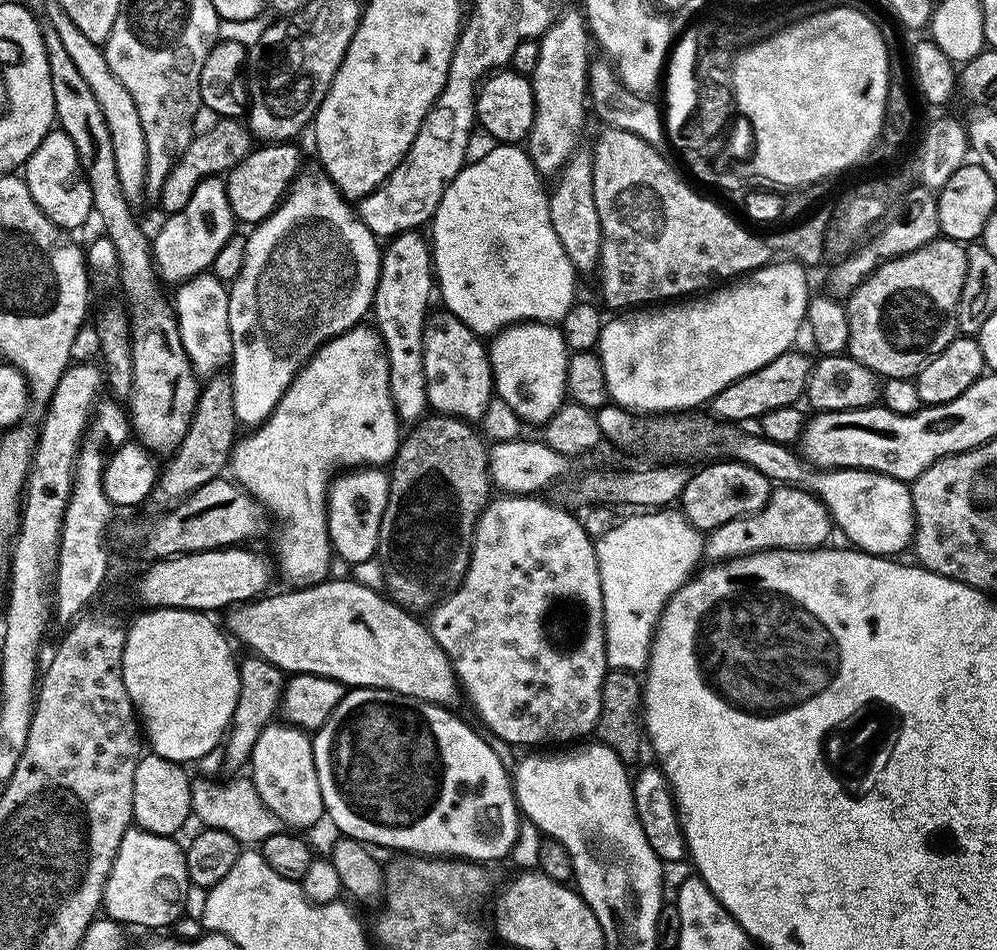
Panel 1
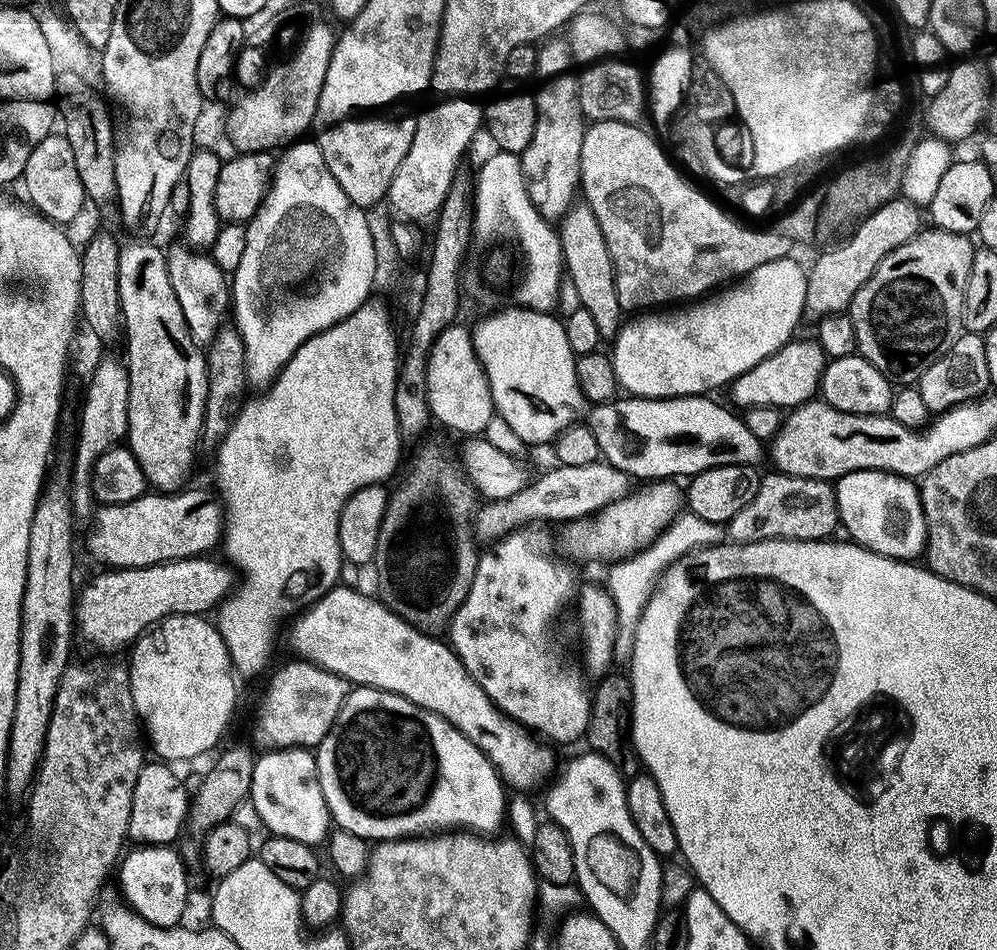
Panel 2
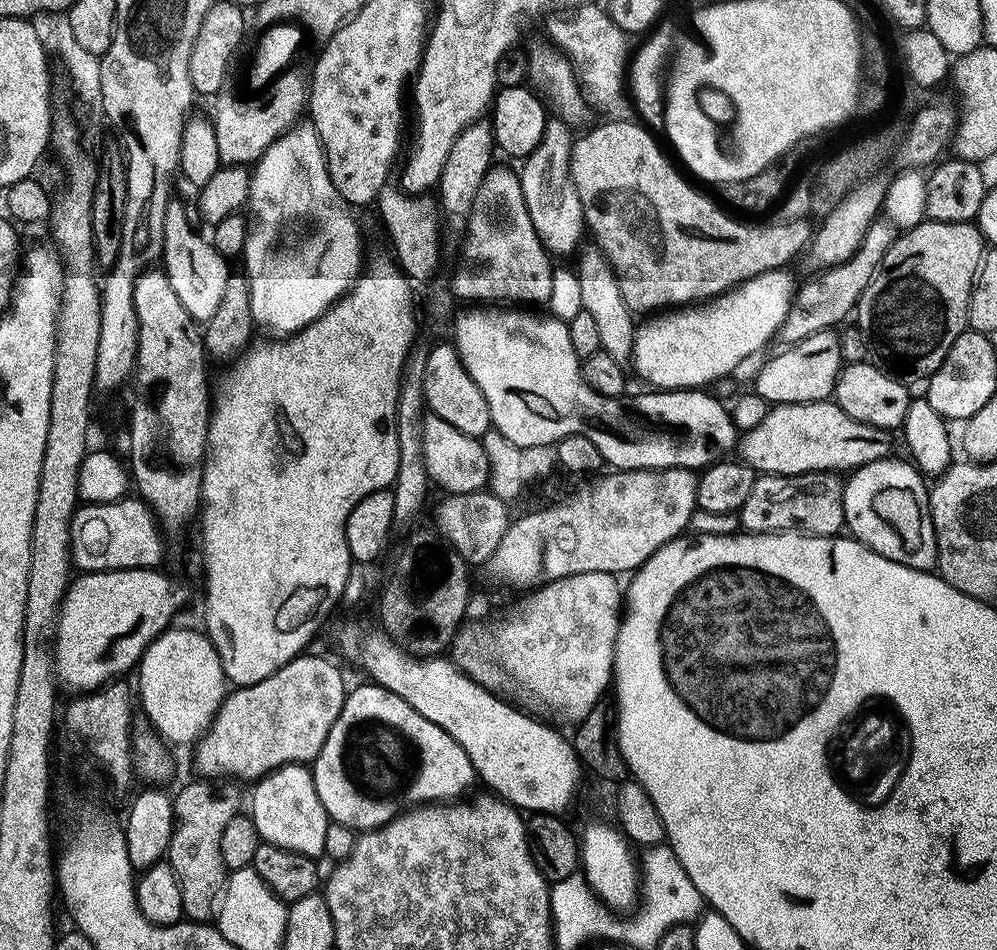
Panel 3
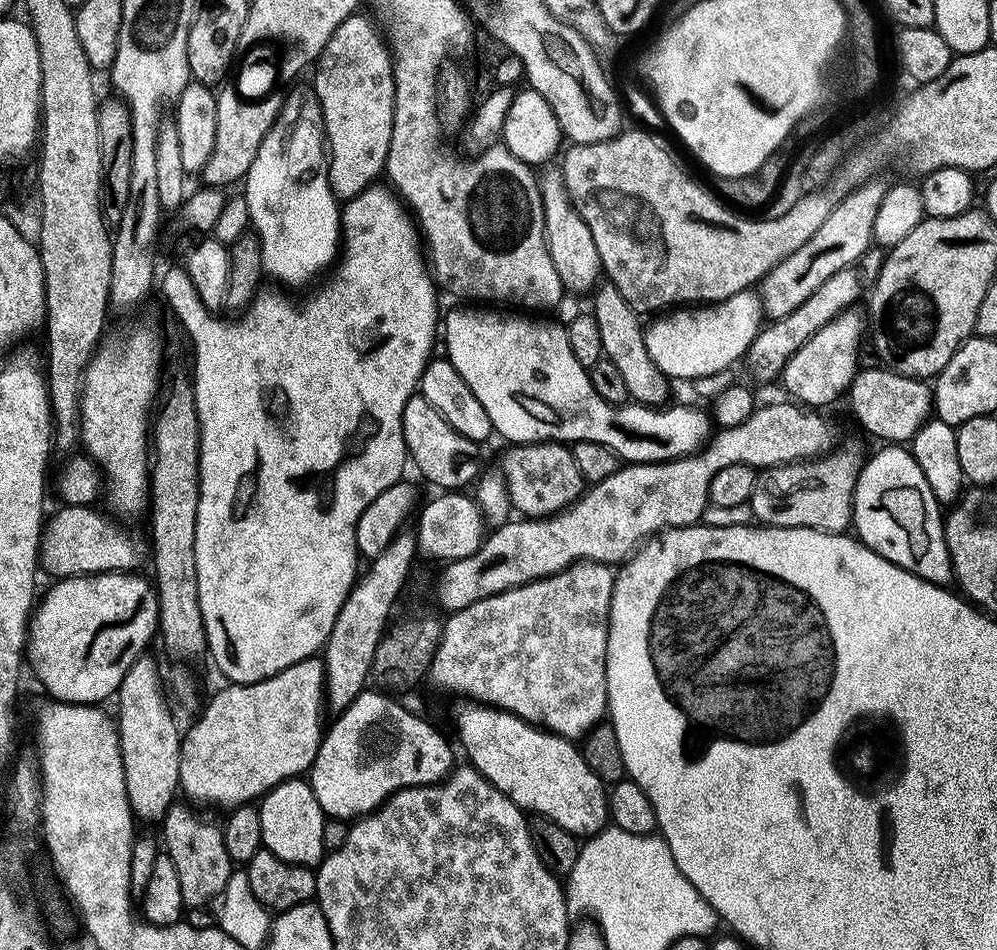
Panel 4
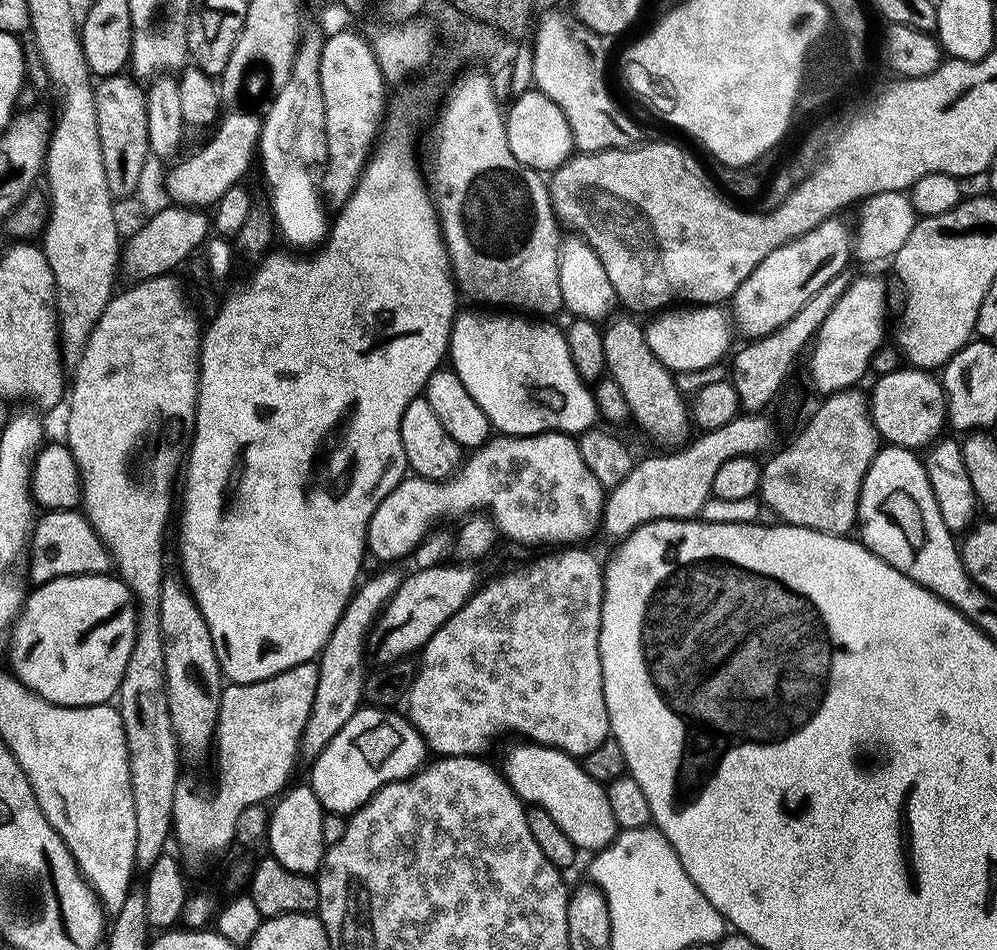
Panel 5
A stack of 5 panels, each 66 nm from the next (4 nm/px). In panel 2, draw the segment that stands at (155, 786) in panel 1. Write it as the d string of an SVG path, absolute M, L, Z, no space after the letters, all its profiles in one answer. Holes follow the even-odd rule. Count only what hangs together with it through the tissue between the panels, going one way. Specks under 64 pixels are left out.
M145 762L138 774L138 782L134 786L134 802L130 806L130 826L128 827L128 840L140 846L172 846L181 839L180 831L186 828L188 810L190 807L190 793L184 788L183 779L177 774L175 767L164 762Z

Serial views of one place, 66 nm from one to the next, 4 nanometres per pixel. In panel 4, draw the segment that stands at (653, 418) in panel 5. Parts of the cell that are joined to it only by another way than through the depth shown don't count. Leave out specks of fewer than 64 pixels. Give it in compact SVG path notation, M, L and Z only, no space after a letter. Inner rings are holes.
M607 282L601 283L595 289L592 298L590 311L598 322L598 335L602 337L604 359L614 362L614 366L622 374L629 397L637 404L663 405L669 399L667 396L670 380L662 370L658 370L658 366L654 366L654 360L650 358L650 350L646 350L645 325L640 324L641 317L636 309L631 308L626 298L622 298L622 294L618 294L614 285Z

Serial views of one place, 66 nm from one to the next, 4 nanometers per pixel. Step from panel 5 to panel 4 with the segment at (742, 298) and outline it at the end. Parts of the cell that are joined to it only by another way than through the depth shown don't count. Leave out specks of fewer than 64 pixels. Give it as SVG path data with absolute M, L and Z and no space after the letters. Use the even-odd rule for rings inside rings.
M877 173L875 177L867 180L861 187L852 191L850 195L844 196L836 204L830 217L826 218L822 226L818 228L817 233L810 238L810 242L806 242L806 246L794 250L794 254L790 254L790 258L782 258L782 262L778 262L778 266L774 266L765 274L758 285L758 295L765 317L777 320L786 314L790 314L790 310L798 310L798 306L802 306L802 302L806 302L806 298L810 298L810 294L814 294L814 290L818 290L818 286L822 286L822 282L826 282L826 278L834 278L834 274L851 269L852 263L868 247L873 247L874 219L877 218L878 208L882 204L883 198L894 183L894 178L888 174L890 173Z

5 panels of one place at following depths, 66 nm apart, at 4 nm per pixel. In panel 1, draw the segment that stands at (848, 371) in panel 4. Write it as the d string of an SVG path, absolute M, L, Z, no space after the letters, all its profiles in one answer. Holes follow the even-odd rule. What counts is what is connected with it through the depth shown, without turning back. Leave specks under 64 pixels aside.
M796 351L783 352L778 358L766 362L766 366L738 378L730 386L723 388L710 401L711 415L721 422L744 422L740 420L756 422L768 411L795 405L799 401L799 396L801 399L805 395L810 367L810 360Z

